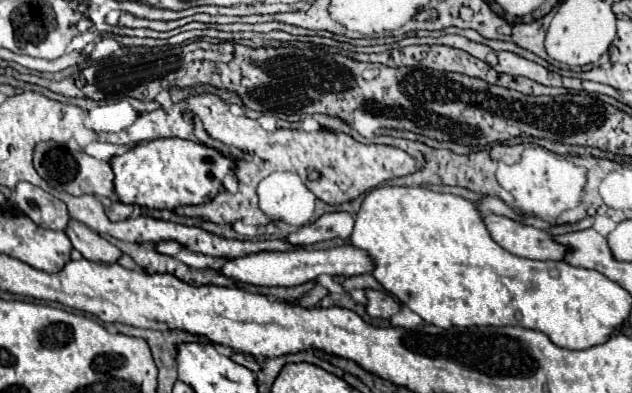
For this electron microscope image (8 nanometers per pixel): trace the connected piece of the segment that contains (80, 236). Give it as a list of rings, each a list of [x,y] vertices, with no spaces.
[[[70,220],[66,226],[66,236],[70,238],[72,246],[88,260],[98,260],[98,262],[116,262],[122,252],[110,244],[106,238],[102,238],[98,232],[88,228],[86,224],[78,220]]]

